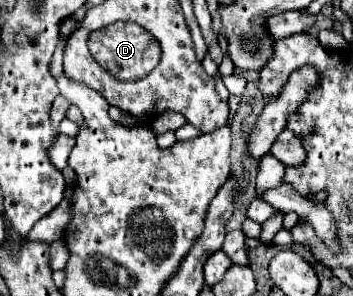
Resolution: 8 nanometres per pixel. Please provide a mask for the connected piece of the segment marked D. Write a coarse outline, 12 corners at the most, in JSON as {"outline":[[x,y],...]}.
{"outline":[[136,23],[94,31],[96,63],[120,81],[144,79],[160,43]]}

